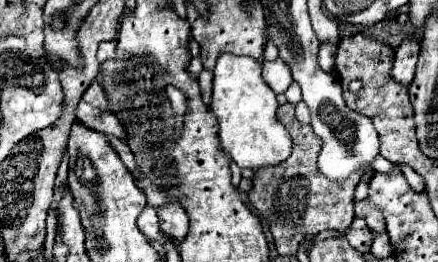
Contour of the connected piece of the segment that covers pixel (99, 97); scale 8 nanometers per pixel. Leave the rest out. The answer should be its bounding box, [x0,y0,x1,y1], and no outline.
[81,79,107,109]

